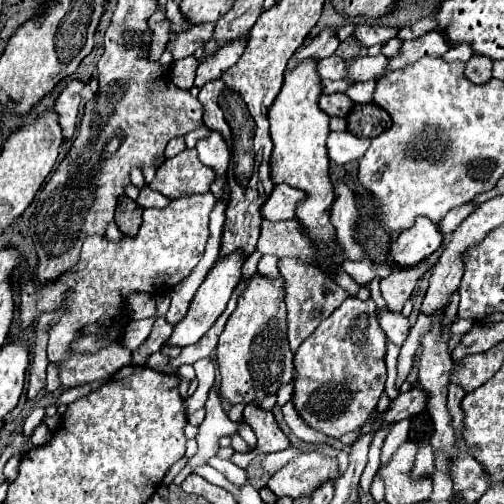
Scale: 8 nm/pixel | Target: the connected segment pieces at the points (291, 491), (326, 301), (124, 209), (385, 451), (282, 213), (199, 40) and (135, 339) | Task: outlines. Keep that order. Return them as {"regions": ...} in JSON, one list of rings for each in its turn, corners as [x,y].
{"regions":[[[[319,451],[297,455],[283,469],[279,469],[267,483],[275,497],[309,497],[323,481],[337,479],[339,465],[337,459],[325,457]]],[[[281,257],[277,261],[279,273],[285,279],[285,303],[287,303],[287,325],[289,325],[289,345],[297,353],[299,345],[315,331],[315,327],[327,319],[349,295],[335,281],[331,281],[319,267],[313,267],[295,257]]],[[[121,195],[117,199],[117,209],[115,209],[115,223],[125,235],[135,235],[139,225],[141,225],[141,213],[143,209],[129,199],[127,195]]],[[[403,419],[395,425],[391,425],[383,449],[381,449],[381,465],[385,465],[389,461],[389,457],[395,453],[395,449],[399,449],[401,443],[407,441],[407,433],[409,433],[409,419]]],[[[285,183],[275,185],[273,193],[269,195],[269,201],[265,201],[265,205],[261,205],[261,215],[267,221],[287,221],[293,219],[295,207],[297,203],[303,199],[303,191],[289,187]]],[[[199,23],[199,25],[191,25],[185,27],[181,33],[175,35],[173,41],[167,43],[167,49],[171,51],[173,59],[183,59],[193,55],[195,49],[205,47],[205,41],[209,41],[209,37],[213,37],[213,23]]],[[[153,319],[131,320],[123,337],[123,344],[131,351],[137,349],[149,336],[151,325],[153,325]]]]}

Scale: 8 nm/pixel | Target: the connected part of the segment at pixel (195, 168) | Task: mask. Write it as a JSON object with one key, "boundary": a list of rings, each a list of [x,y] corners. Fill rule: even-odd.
{"boundary":[[[185,149],[175,157],[165,159],[157,167],[155,179],[149,183],[149,187],[169,199],[177,199],[181,195],[207,193],[213,181],[213,169],[197,159],[195,149]]]}

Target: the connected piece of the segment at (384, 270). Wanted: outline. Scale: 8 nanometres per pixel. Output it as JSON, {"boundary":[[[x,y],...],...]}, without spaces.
{"boundary":[[[371,259],[345,261],[341,267],[351,275],[351,279],[357,285],[369,285],[375,277],[383,279],[383,277],[387,277],[391,273],[391,267],[389,265],[385,265],[385,263],[373,263]]]}

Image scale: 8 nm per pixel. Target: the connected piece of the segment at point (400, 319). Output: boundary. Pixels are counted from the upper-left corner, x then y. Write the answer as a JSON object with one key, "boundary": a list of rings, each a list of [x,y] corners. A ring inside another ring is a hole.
{"boundary":[[[381,309],[381,311],[377,311],[377,319],[379,319],[379,327],[385,331],[387,339],[401,347],[409,335],[407,317],[403,317],[401,313],[395,313],[391,309]]]}

